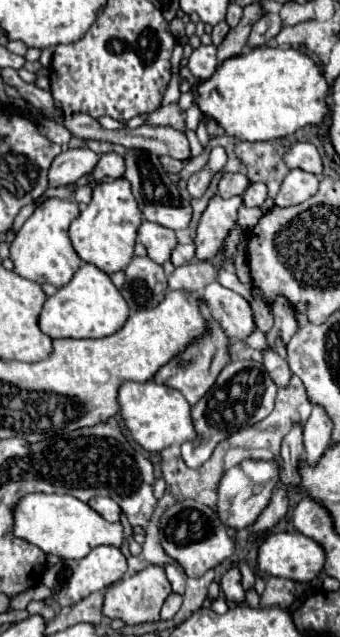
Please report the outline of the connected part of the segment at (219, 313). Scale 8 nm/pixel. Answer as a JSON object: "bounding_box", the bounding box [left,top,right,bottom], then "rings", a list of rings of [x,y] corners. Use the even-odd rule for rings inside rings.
{"bounding_box":[202,282,256,340],"rings":[[[212,282],[206,286],[202,298],[212,318],[224,328],[230,338],[246,340],[256,330],[254,312],[240,294],[220,286],[218,282]]]}

